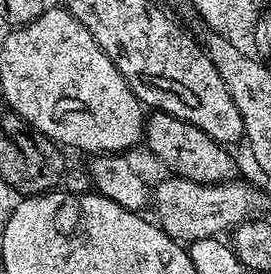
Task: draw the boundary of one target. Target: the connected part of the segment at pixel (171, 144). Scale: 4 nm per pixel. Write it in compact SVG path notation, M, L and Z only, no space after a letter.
M154 112L145 119L144 146L164 165L174 166L173 173L177 177L197 182L225 182L235 177L234 162L230 159L231 151L227 147L212 140L212 136L200 132L200 128L171 114Z

